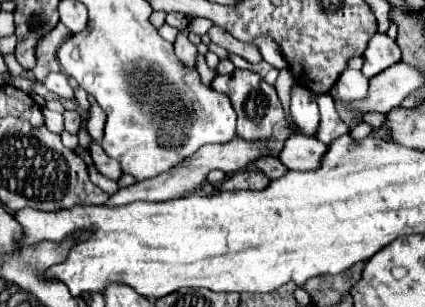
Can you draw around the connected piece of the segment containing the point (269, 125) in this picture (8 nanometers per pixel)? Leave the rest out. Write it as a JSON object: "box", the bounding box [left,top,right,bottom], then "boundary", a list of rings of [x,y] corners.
{"box":[212,70,290,156],"boundary":[[[234,70],[232,74],[226,74],[226,76],[216,74],[216,78],[212,80],[212,88],[230,96],[232,106],[238,114],[238,126],[236,126],[238,136],[246,140],[268,138],[268,146],[272,146],[272,154],[278,156],[290,130],[286,128],[286,114],[278,100],[276,88],[264,82],[256,72],[250,72],[250,70]]]}

